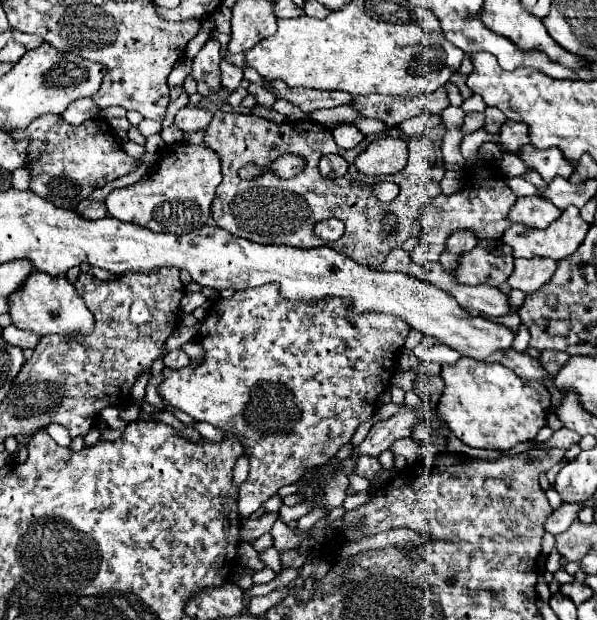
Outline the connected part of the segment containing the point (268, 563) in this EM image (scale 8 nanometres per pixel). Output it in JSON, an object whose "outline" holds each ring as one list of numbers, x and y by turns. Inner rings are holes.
{"outline":[[275,547,265,549,263,553,259,553,259,559,265,563,265,567,271,567,275,573,281,571,281,563,279,563,279,551]]}

